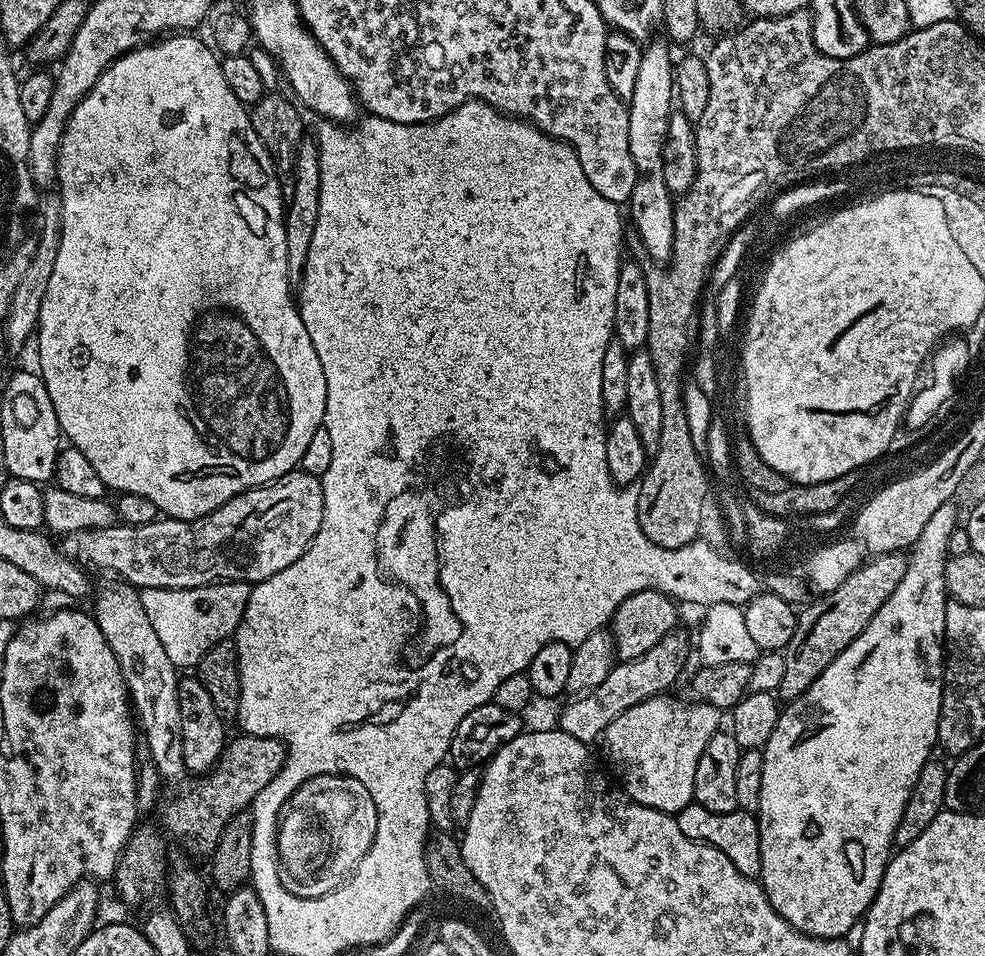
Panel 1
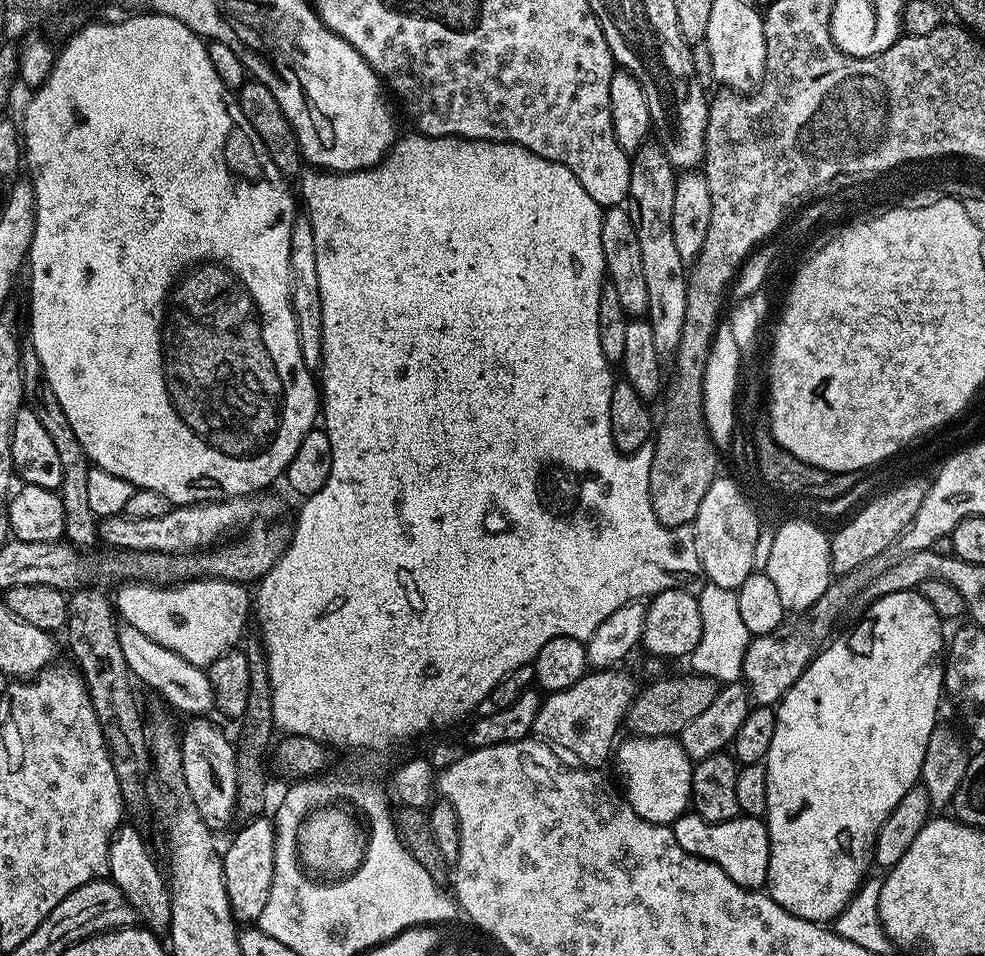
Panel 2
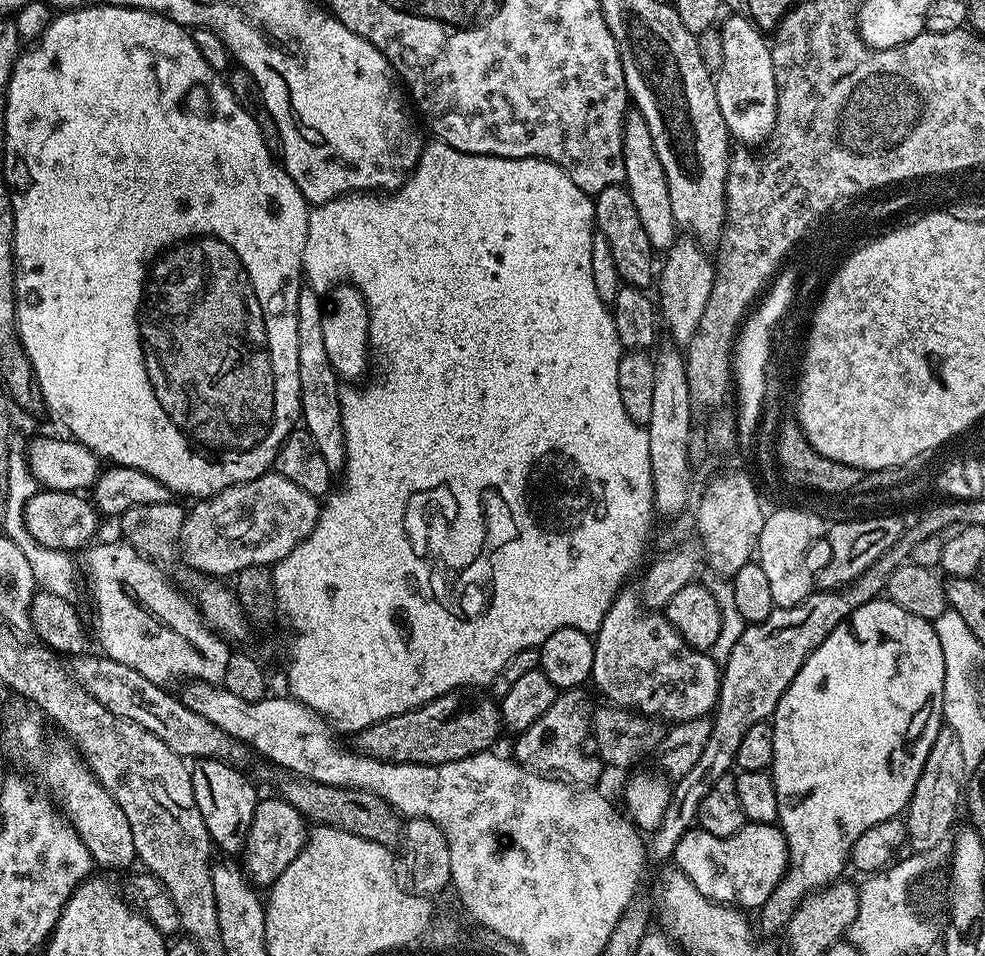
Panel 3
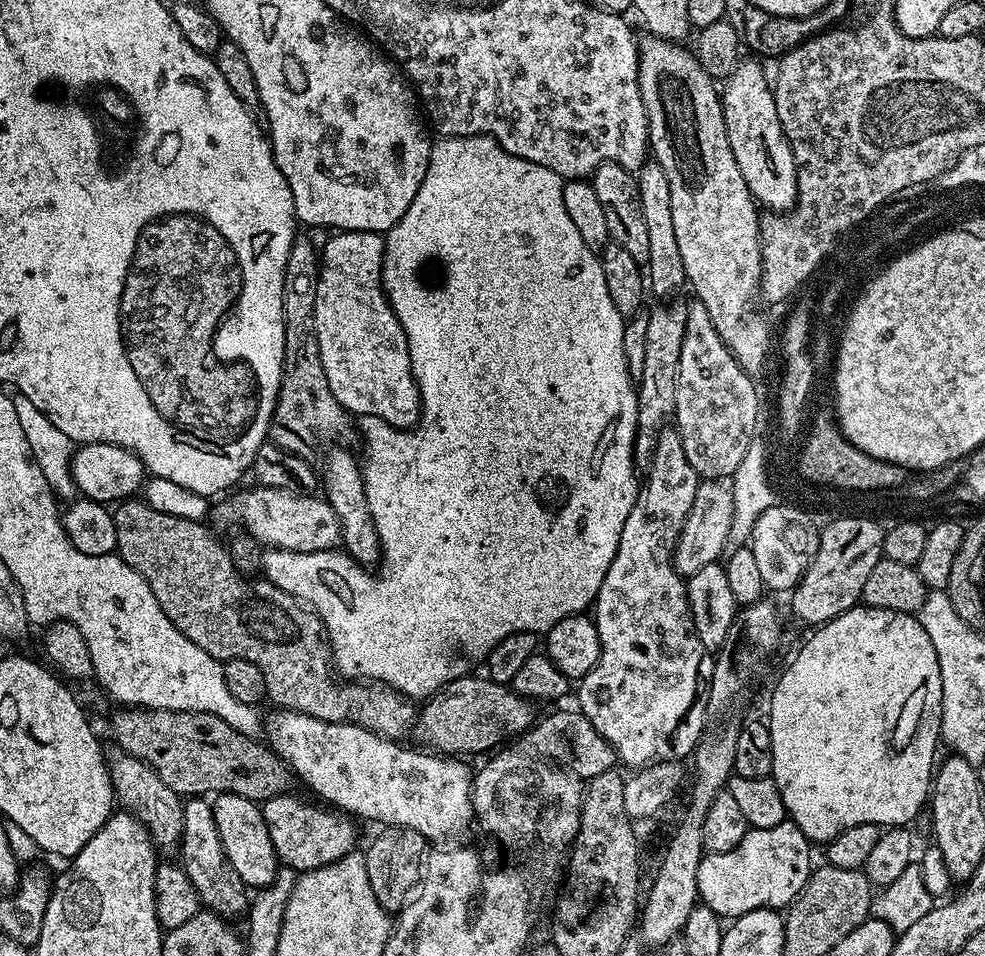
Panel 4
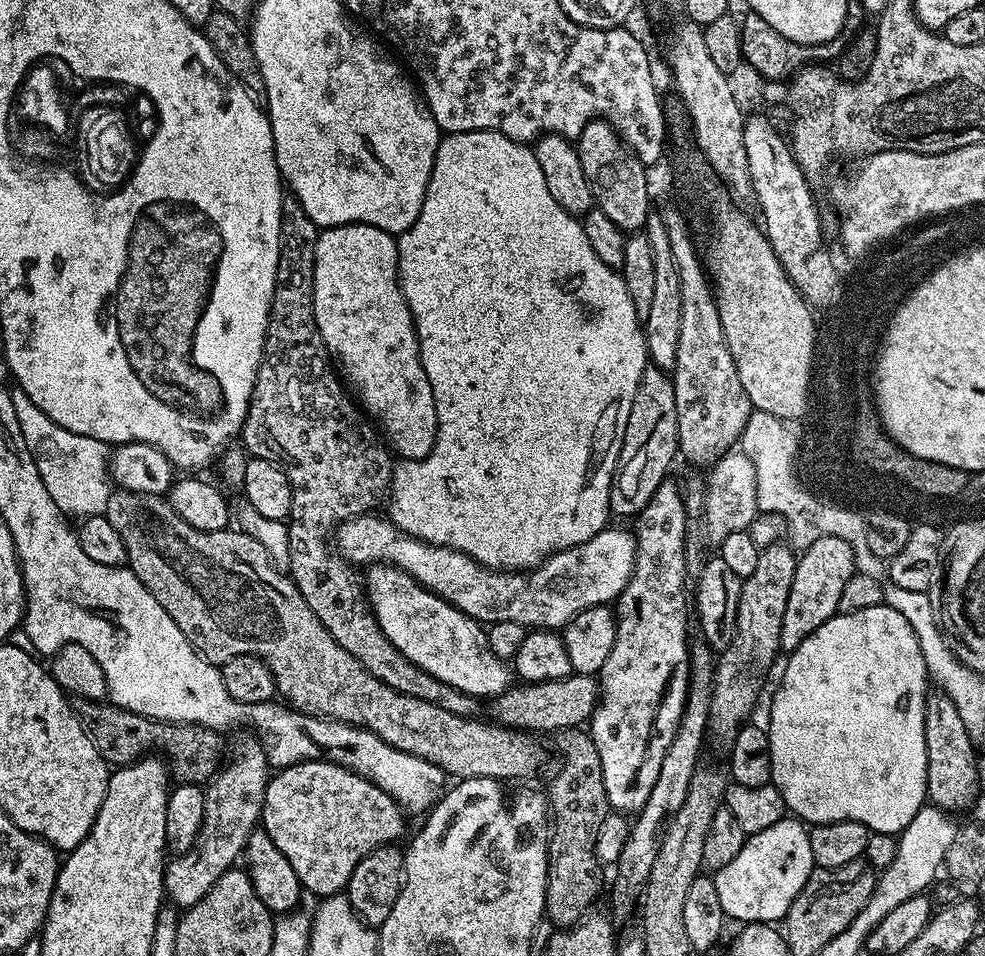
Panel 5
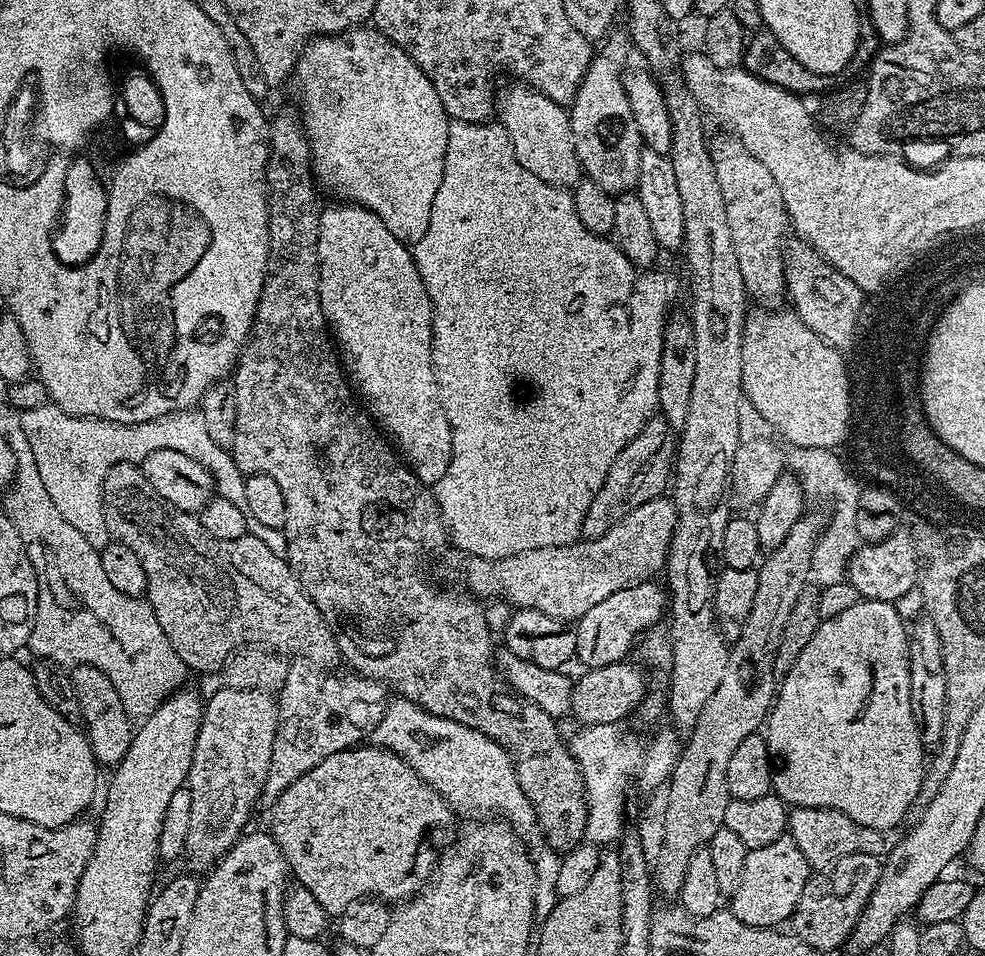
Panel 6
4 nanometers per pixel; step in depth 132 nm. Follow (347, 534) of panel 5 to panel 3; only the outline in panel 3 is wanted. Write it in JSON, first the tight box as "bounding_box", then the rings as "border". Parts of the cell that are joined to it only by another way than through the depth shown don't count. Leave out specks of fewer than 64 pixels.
{"bounding_box":[178,470,321,578],"border":[[[269,470],[250,482],[197,499],[185,515],[178,552],[196,574],[232,578],[250,566],[275,566],[314,530],[321,501],[294,486],[281,472]]]}

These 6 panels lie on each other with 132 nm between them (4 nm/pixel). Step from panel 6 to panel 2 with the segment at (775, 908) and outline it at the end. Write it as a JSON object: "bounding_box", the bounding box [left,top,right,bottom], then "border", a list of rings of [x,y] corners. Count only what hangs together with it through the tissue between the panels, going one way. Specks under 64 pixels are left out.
{"bounding_box":[670,814,770,890],"border":[[[685,814],[679,816],[670,827],[682,850],[686,850],[691,856],[714,862],[722,870],[726,870],[726,874],[730,874],[730,878],[734,878],[738,886],[760,890],[767,885],[770,838],[767,823],[761,817],[741,814],[732,820],[712,824],[701,816]]]}

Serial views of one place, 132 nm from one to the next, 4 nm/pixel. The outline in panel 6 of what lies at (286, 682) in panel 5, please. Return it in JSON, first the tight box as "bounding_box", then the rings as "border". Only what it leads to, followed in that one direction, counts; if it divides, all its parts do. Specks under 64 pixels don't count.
{"bounding_box":[100,464,338,673],"border":[[[119,464],[106,474],[100,504],[109,537],[138,554],[138,562],[146,570],[147,602],[185,669],[219,673],[225,660],[237,648],[245,646],[267,646],[284,654],[296,652],[292,654],[309,662],[337,659],[338,640],[328,621],[304,592],[287,559],[281,553],[279,556],[277,549],[259,535],[233,540],[214,538],[193,513],[178,510],[162,498],[144,477],[143,467],[134,464]]]}

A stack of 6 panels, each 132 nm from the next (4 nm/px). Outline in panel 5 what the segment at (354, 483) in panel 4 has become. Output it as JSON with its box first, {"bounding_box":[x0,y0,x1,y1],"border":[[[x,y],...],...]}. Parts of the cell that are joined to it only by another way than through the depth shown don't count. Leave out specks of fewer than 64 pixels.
{"bounding_box":[366,564,513,698],"border":[[[369,564],[366,595],[388,641],[438,682],[473,698],[495,698],[513,687],[513,669],[490,650],[485,625],[428,591],[410,573],[392,564]]]}

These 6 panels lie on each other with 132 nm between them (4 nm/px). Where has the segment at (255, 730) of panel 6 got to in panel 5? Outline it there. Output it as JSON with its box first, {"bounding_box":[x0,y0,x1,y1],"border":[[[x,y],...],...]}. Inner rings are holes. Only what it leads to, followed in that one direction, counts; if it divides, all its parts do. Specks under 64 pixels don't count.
{"bounding_box":[164,735,270,909],"border":[[[255,735],[241,736],[244,737],[232,744],[228,765],[225,768],[223,765],[206,785],[204,814],[208,819],[200,828],[196,845],[188,852],[173,855],[164,865],[164,894],[177,909],[193,908],[210,894],[214,882],[241,859],[250,834],[257,831],[261,823],[260,811],[270,779],[270,765]],[[212,816],[220,816],[220,820],[212,820]]]}

